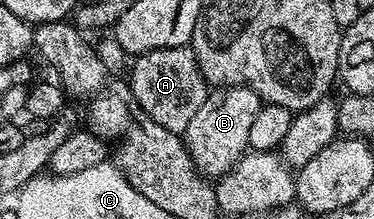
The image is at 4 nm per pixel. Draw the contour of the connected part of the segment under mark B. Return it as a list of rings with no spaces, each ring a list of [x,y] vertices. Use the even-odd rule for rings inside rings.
[[[222,88],[210,91],[208,100],[199,106],[191,126],[183,133],[186,144],[191,146],[193,162],[209,178],[217,178],[232,170],[241,161],[243,153],[249,148],[251,122],[259,114],[262,99],[250,88]]]

